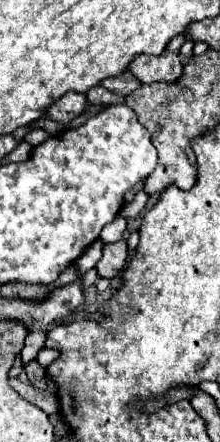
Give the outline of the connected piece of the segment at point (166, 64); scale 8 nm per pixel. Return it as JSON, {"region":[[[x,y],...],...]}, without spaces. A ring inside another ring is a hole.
{"region":[[[163,51],[161,55],[137,55],[133,57],[129,71],[133,71],[133,75],[141,81],[141,83],[157,83],[157,81],[165,81],[165,83],[173,83],[181,77],[183,73],[183,65],[177,53],[171,51]]]}

